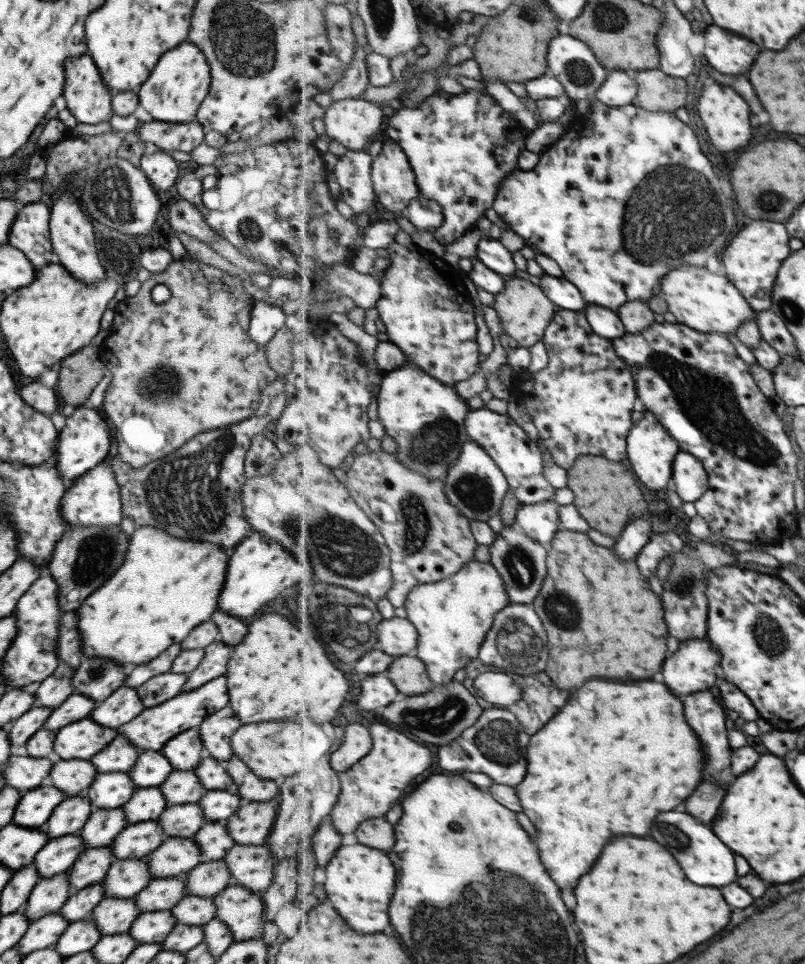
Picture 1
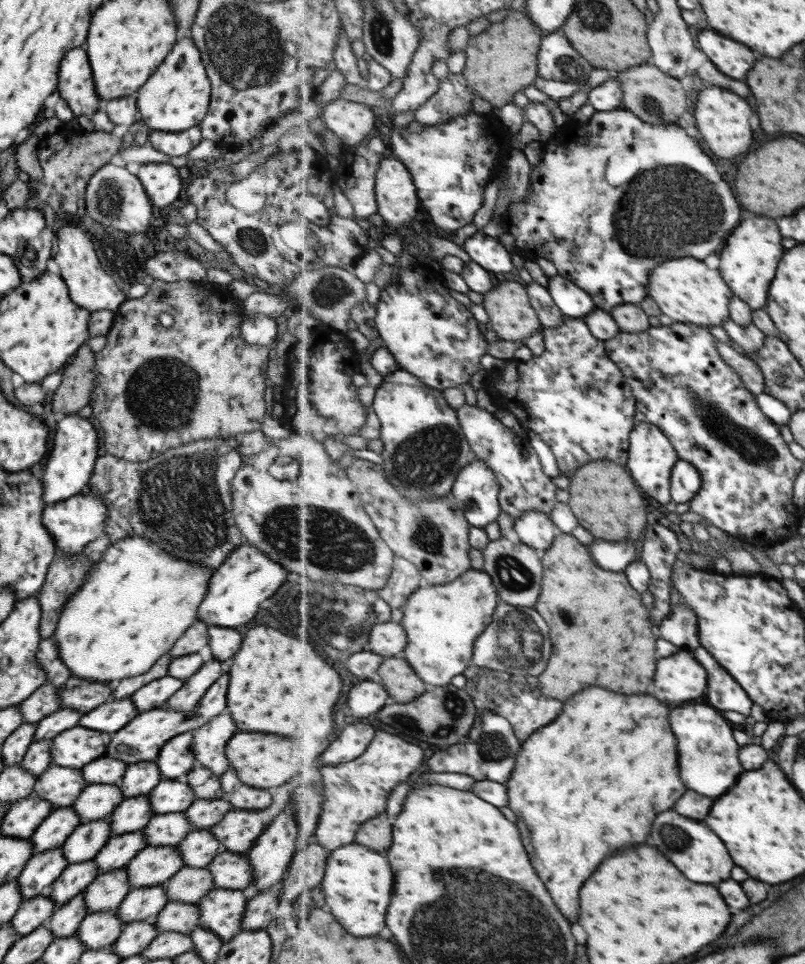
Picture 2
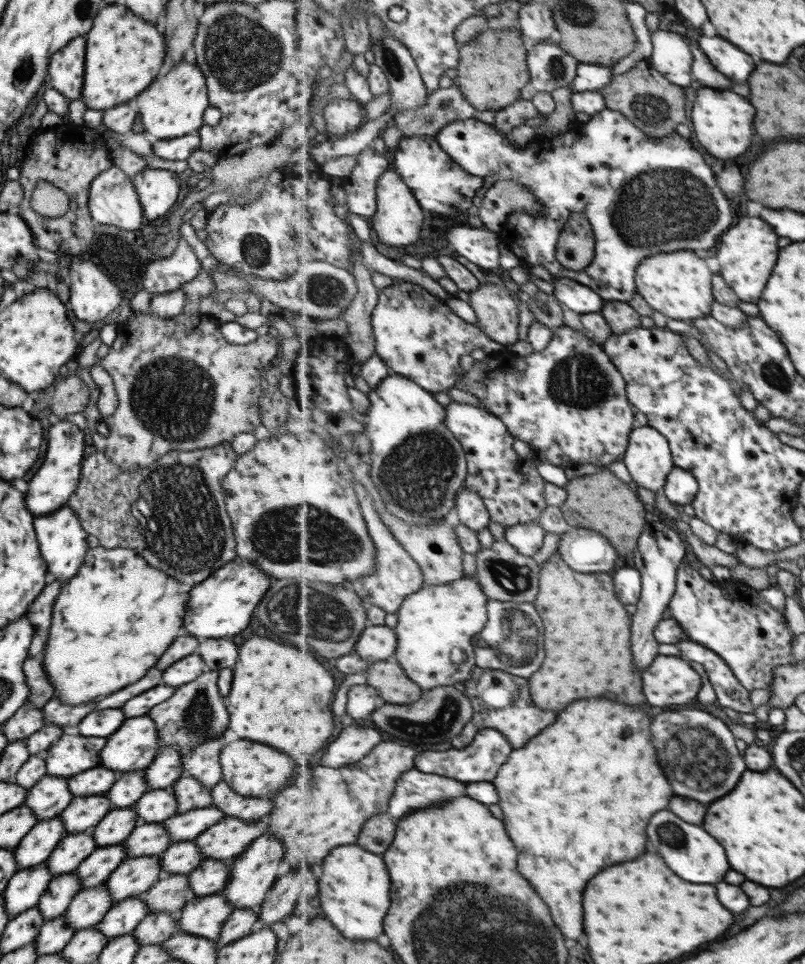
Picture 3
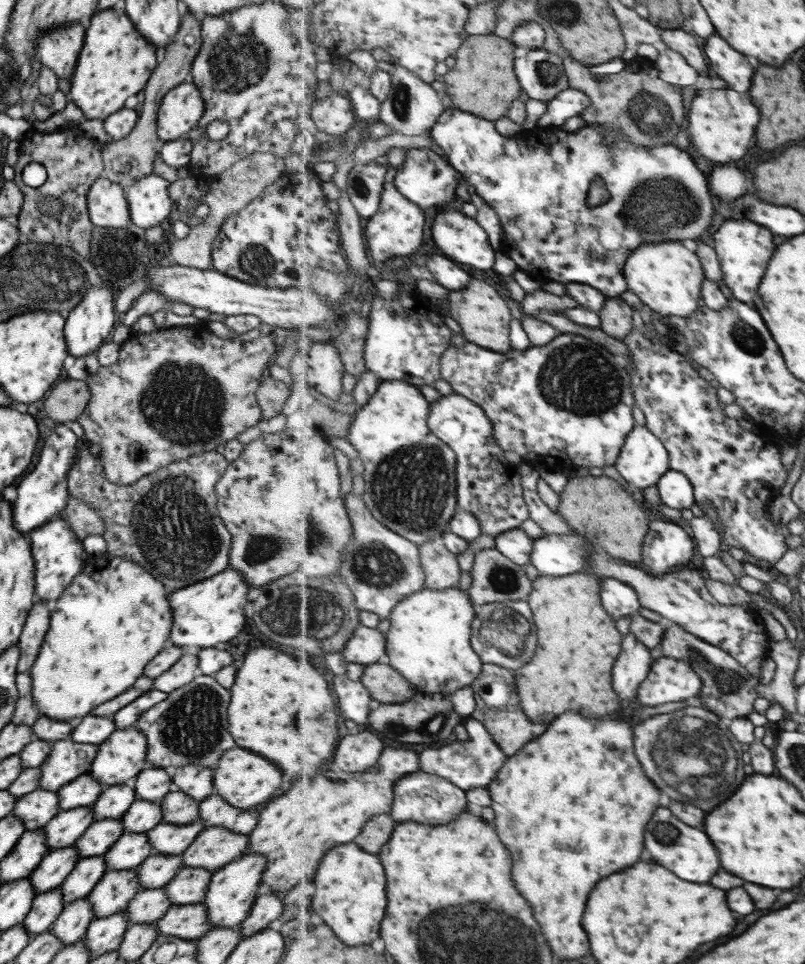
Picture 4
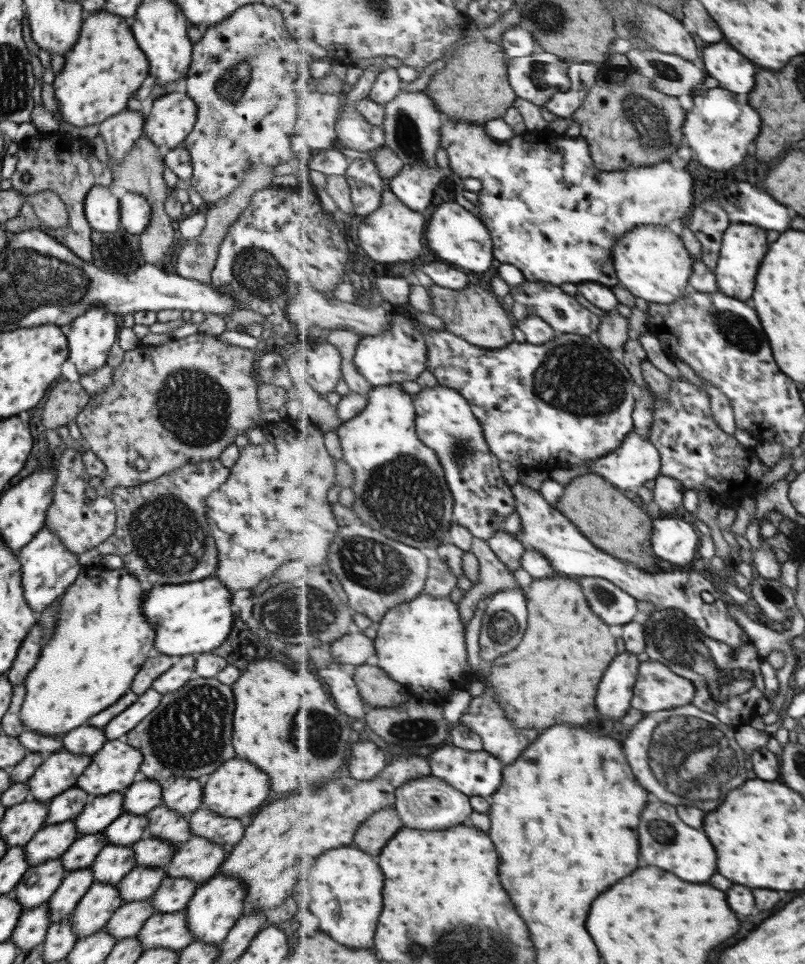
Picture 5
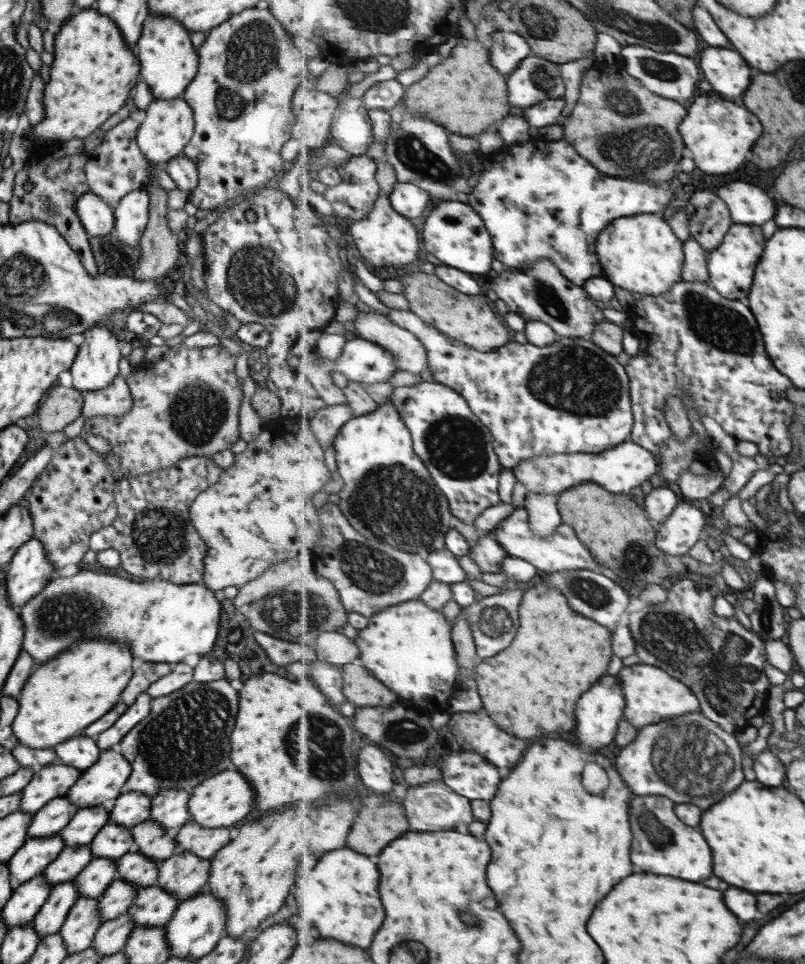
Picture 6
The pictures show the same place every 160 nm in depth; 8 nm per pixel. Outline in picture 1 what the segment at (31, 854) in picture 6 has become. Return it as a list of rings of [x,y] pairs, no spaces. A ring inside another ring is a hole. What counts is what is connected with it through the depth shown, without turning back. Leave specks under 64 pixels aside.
[[[126,772],[96,773],[83,794],[89,799],[93,810],[121,808],[131,798],[135,788]]]

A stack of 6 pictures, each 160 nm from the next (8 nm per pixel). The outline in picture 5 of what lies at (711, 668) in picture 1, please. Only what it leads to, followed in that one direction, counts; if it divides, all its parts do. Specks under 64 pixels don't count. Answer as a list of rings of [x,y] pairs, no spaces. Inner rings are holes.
[[[644,661],[639,667],[638,682],[635,684],[632,707],[643,712],[643,716],[677,707],[686,707],[693,703],[696,695],[694,681],[679,676],[670,665],[659,661]]]

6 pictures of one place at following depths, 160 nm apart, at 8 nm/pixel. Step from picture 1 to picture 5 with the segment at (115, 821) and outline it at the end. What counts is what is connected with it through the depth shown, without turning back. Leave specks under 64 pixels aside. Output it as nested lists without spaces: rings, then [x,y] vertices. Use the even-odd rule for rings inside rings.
[[[59,859],[46,860],[37,866],[28,867],[12,893],[22,912],[47,903],[66,873]]]

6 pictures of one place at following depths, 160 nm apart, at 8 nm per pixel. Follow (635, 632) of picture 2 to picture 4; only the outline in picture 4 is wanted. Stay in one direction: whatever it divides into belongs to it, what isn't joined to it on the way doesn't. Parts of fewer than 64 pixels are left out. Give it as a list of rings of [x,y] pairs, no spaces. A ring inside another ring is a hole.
[[[581,572],[570,574],[567,576],[549,576],[539,574],[534,580],[534,590],[531,591],[529,598],[533,614],[535,614],[533,620],[535,624],[539,626],[539,642],[541,646],[537,648],[537,654],[533,658],[533,662],[529,662],[527,666],[523,666],[523,670],[517,670],[517,684],[519,684],[519,694],[521,694],[521,700],[523,700],[523,710],[527,712],[527,716],[531,716],[531,720],[535,722],[553,722],[559,714],[567,712],[567,710],[579,710],[583,712],[585,716],[605,716],[605,714],[611,714],[615,712],[619,706],[621,706],[621,698],[619,694],[613,690],[613,666],[615,666],[615,660],[617,656],[621,654],[621,644],[623,644],[623,634],[617,630],[617,622],[613,620],[610,612],[607,612],[606,608],[603,608],[602,601],[602,581],[603,578],[593,574],[593,572]]]

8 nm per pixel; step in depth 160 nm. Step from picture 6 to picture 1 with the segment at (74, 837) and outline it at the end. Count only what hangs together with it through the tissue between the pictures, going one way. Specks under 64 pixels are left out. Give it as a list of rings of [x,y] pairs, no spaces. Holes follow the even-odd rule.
[[[156,750],[139,751],[135,765],[127,774],[137,788],[158,787],[173,771],[171,764]]]

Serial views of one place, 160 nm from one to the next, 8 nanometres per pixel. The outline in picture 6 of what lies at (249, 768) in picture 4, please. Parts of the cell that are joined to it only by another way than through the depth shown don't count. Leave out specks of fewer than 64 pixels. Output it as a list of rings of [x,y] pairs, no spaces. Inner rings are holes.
[[[223,770],[192,788],[187,801],[187,810],[191,822],[197,823],[199,826],[210,829],[221,827],[234,829],[249,818],[247,814],[255,806],[253,798],[255,796],[251,792],[251,786],[247,786],[247,780],[243,780],[243,776],[239,776],[239,772]]]

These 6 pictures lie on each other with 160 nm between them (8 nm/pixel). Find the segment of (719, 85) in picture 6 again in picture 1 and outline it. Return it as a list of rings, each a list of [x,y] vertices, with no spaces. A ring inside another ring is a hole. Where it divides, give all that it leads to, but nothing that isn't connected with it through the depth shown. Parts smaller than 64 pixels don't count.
[[[707,26],[705,34],[704,56],[715,69],[725,74],[745,74],[751,70],[759,46],[747,38],[741,38],[725,28]]]

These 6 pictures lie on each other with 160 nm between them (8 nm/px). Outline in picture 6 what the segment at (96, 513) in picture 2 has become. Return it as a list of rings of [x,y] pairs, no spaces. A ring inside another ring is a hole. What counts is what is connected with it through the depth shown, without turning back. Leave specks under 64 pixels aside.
[[[33,538],[17,548],[4,572],[6,595],[13,608],[23,606],[55,576],[39,540]]]

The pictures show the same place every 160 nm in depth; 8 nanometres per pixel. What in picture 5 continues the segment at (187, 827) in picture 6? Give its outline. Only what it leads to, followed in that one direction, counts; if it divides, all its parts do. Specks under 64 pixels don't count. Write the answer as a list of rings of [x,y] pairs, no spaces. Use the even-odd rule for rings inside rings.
[[[199,806],[188,815],[191,836],[202,836],[208,841],[233,846],[241,837],[246,826],[239,819],[227,818]]]

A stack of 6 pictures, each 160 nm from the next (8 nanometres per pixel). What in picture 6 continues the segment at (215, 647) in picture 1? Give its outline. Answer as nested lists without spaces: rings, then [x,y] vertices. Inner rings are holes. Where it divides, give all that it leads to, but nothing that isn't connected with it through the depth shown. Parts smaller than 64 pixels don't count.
[[[189,682],[168,696],[151,698],[149,714],[135,724],[117,744],[117,752],[127,760],[131,771],[123,784],[123,793],[135,791],[152,797],[159,790],[183,789],[188,793],[192,788],[211,778],[221,770],[231,770],[233,764],[229,760],[229,732],[233,728],[237,712],[237,692],[225,682]]]

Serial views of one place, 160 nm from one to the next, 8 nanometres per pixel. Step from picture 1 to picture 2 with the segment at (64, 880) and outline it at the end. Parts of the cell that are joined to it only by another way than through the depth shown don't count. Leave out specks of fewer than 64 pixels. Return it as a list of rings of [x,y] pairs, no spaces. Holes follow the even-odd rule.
[[[44,892],[31,900],[22,901],[9,924],[16,932],[17,938],[25,936],[39,925],[44,924],[55,908],[53,900],[49,900]]]

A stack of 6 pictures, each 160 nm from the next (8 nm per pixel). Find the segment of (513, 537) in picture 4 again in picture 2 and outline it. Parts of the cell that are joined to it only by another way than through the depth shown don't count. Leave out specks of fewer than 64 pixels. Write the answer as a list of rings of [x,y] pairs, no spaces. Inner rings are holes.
[[[529,511],[517,519],[515,530],[525,544],[546,552],[561,533],[550,515],[541,511]]]

